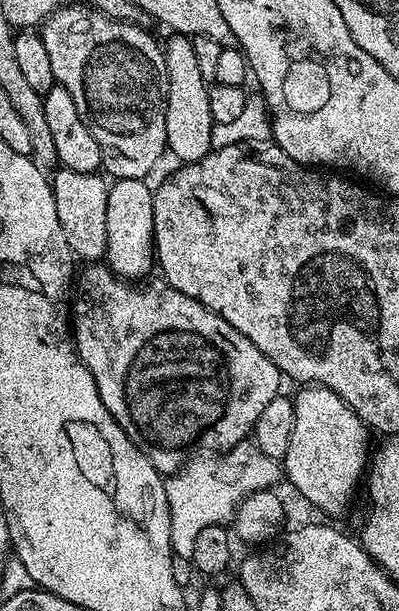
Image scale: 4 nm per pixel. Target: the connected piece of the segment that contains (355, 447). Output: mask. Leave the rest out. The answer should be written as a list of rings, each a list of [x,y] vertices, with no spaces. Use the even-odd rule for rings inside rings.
[[[304,385],[299,388],[300,392],[294,395],[296,404],[296,416],[294,417],[294,429],[290,433],[290,449],[286,449],[282,460],[282,471],[290,482],[296,486],[296,491],[308,503],[313,503],[320,511],[328,515],[340,515],[348,507],[356,486],[361,486],[366,475],[366,468],[370,462],[370,446],[368,447],[369,428],[334,393],[325,387]]]

